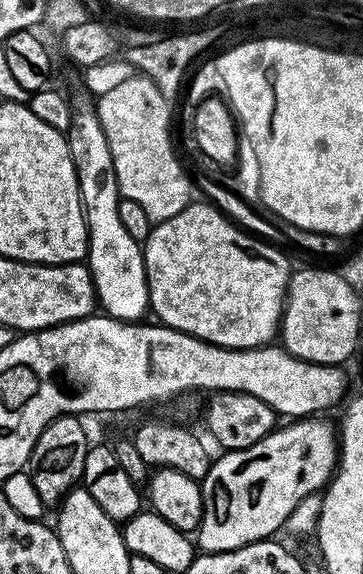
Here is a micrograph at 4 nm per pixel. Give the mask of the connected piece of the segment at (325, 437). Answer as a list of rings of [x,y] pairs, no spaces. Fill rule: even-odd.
[[[305,418],[293,419],[291,422],[285,423],[286,426],[277,427],[266,438],[262,438],[262,442],[254,442],[254,446],[249,448],[235,448],[232,451],[225,451],[222,456],[216,456],[212,461],[210,470],[205,474],[202,481],[202,491],[204,494],[204,513],[200,519],[200,527],[198,529],[198,548],[201,553],[206,552],[225,552],[226,550],[238,550],[247,544],[253,544],[259,540],[266,540],[277,535],[276,531],[283,529],[287,520],[290,518],[291,512],[304,498],[308,495],[319,493],[321,489],[327,485],[332,479],[332,474],[336,470],[338,463],[338,432],[335,427],[332,428],[327,424],[324,418]]]

